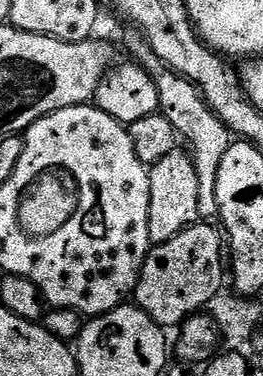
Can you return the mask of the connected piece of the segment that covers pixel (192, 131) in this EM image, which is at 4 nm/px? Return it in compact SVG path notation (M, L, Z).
M126 28L122 41L131 57L154 81L158 91L158 108L163 117L172 123L175 132L190 143L189 150L196 167L197 182L200 183L197 195L197 215L199 222L217 233L223 243L229 242L227 228L219 215L219 204L216 203L216 174L220 160L232 143L232 135L221 120L207 107L201 93L190 81L176 76L166 65L160 62L159 56L151 49L145 37L138 29Z

